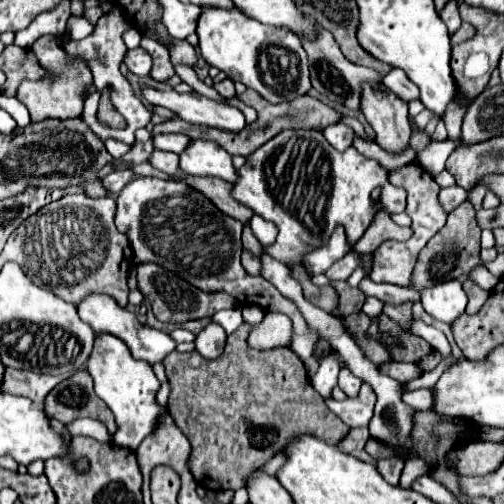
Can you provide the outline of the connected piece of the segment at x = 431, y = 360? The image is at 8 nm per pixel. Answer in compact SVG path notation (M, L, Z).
M433 350L431 354L420 359L417 364L424 369L424 371L430 371L434 369L440 362L442 358L437 350Z

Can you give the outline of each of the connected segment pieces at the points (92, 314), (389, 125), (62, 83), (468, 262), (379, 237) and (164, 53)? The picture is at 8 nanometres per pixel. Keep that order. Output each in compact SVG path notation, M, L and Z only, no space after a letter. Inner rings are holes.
M96 292L92 296L86 296L76 308L78 308L80 320L84 320L86 324L90 324L94 332L108 332L108 334L118 336L120 340L124 340L128 344L130 352L138 360L146 360L148 364L156 364L156 362L162 362L176 348L176 342L166 332L160 332L160 330L154 330L150 326L140 324L138 318L136 318L136 314L132 314L126 308L120 308L116 304L116 300L110 298L110 296L106 296L106 294L98 294Z
M362 84L362 114L376 132L376 144L388 152L402 152L408 146L412 128L408 106L384 84Z
M52 34L40 36L34 42L32 50L34 50L36 58L40 60L40 66L50 70L54 76L58 76L54 82L50 82L50 80L38 80L38 82L24 80L20 84L16 98L28 108L32 122L42 122L46 118L68 120L68 118L80 116L84 105L84 92L87 86L93 83L93 77L89 68L86 64L82 64L82 60L70 60L70 56L66 56L66 52L62 52L62 46L56 44Z
M466 200L448 214L446 226L436 236L432 236L430 242L422 248L416 268L414 268L412 286L416 290L422 290L426 286L444 282L446 276L448 276L448 280L454 280L454 278L460 278L464 272L468 274L478 264L480 264L480 226L476 222L474 206ZM446 270L448 270L448 274L446 274Z
M378 212L364 232L364 236L354 244L354 250L360 254L374 252L384 240L406 240L410 238L410 228L400 228L390 220L386 212Z
M142 38L142 44L140 44L144 50L148 50L154 58L154 68L152 68L152 78L156 80L168 80L174 76L174 66L170 62L170 56L168 56L168 50L166 46L158 44L158 42L152 42L150 38Z

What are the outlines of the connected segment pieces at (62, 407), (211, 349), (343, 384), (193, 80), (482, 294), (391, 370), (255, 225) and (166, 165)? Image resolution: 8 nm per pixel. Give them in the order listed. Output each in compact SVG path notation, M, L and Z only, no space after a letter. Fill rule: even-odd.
M74 372L70 378L60 382L54 392L46 396L42 410L46 410L48 418L56 418L64 426L76 418L90 416L104 422L110 434L114 434L118 428L110 408L94 394L92 378L88 372Z
M210 322L198 336L196 336L196 350L204 358L218 358L226 344L226 332L222 326Z
M340 370L340 380L338 380L338 386L342 388L342 392L348 396L348 398L354 398L358 392L360 392L360 386L362 386L362 380L358 380L350 370Z
M176 64L176 74L178 74L178 76L180 76L188 86L192 86L192 90L196 90L196 92L200 92L200 94L204 94L204 96L212 98L212 100L224 102L224 98L222 98L222 96L218 96L218 92L216 92L214 88L210 88L210 86L206 86L204 82L200 82L200 80L198 80L196 72L194 72L190 66L186 66L186 64Z
M466 280L466 282L464 282L464 290L466 290L466 294L468 294L468 300L470 300L470 314L474 314L474 312L480 312L482 304L488 300L490 292L482 290L482 288L480 288L476 282L472 282L472 280Z
M392 360L380 365L380 370L402 383L407 383L423 374L423 369L415 363Z
M254 214L250 220L252 232L263 246L273 244L276 241L278 228L274 224L270 224L268 220L264 220L262 216Z
M154 150L150 154L150 160L148 160L154 168L166 172L168 176L174 176L180 172L180 166L178 166L178 154L174 152L162 152L162 150Z

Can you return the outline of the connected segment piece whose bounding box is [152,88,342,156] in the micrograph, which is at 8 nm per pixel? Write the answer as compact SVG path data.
M246 90L244 94L238 96L242 102L246 102L248 106L252 106L256 112L258 112L258 118L252 122L252 124L246 124L246 128L242 128L242 132L238 132L238 136L234 136L234 132L222 132L218 128L202 128L200 124L186 124L182 122L180 118L174 118L170 122L162 122L162 124L156 124L152 134L162 134L162 132L180 132L180 134L186 134L190 138L202 138L202 140L214 140L218 142L228 154L240 154L240 156L250 156L254 150L258 150L262 144L266 144L268 140L272 140L278 132L282 130L298 130L298 128L304 128L304 130L316 130L316 128L326 128L334 122L340 122L342 120L342 114L340 112L334 112L334 108L330 108L328 104L320 102L318 98L312 98L312 96L298 96L298 100L292 100L292 102L282 102L282 104L270 104L268 100L264 100L258 92L254 90Z

